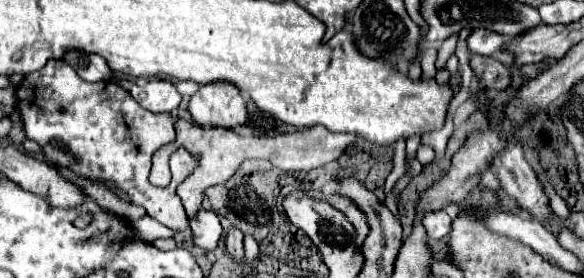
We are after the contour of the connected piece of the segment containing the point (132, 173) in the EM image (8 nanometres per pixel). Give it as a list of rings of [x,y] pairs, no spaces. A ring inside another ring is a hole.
[[[51,59],[41,71],[25,75],[25,81],[17,89],[17,109],[23,113],[25,133],[37,141],[43,155],[53,165],[67,165],[73,171],[99,179],[107,185],[127,193],[135,205],[141,205],[153,219],[173,231],[187,231],[189,217],[177,197],[177,185],[195,169],[195,157],[179,147],[171,159],[171,183],[167,187],[155,187],[149,183],[151,159],[163,145],[175,141],[173,117],[169,113],[145,111],[127,91],[117,83],[83,81],[73,67],[61,59]],[[53,141],[61,141],[63,149],[53,147]]]

